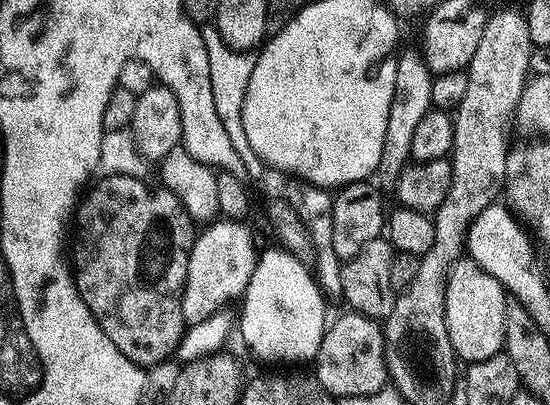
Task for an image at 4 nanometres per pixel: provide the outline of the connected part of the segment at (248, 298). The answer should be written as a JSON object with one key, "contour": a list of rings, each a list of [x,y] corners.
{"contour":[[[280,247],[262,250],[255,271],[242,293],[242,303],[237,331],[240,331],[244,343],[259,360],[297,363],[316,358],[327,328],[327,301],[306,262],[296,259]]]}

